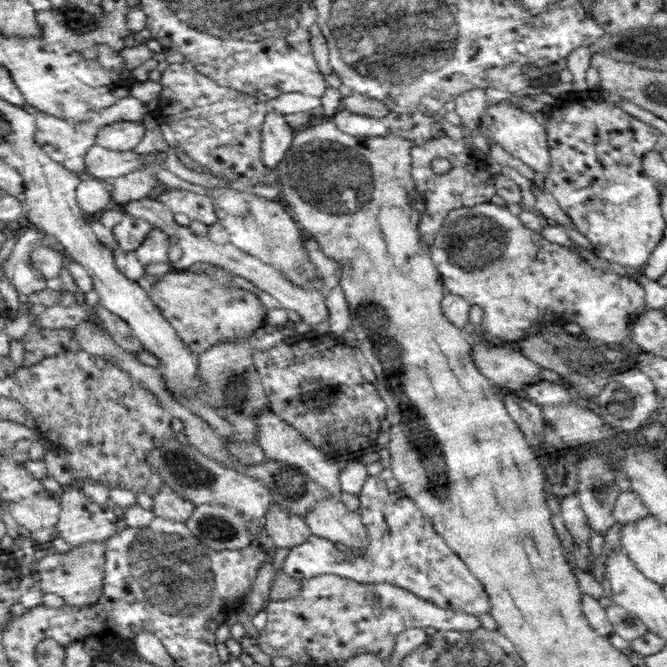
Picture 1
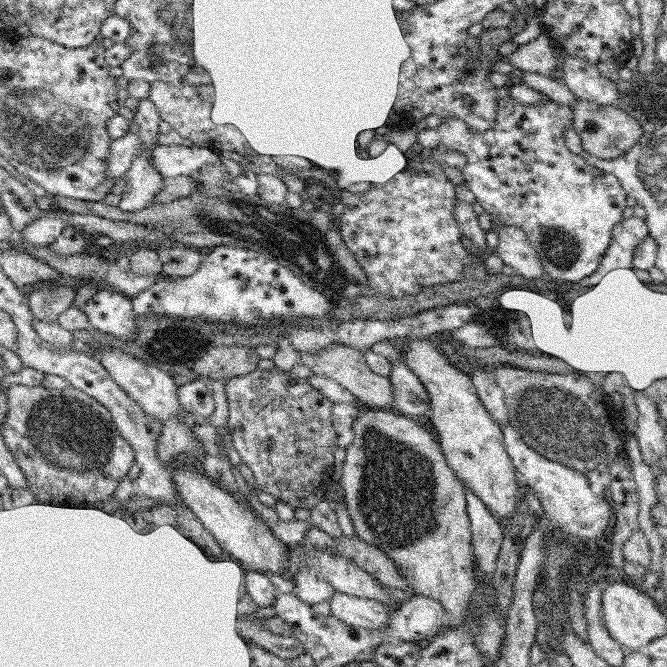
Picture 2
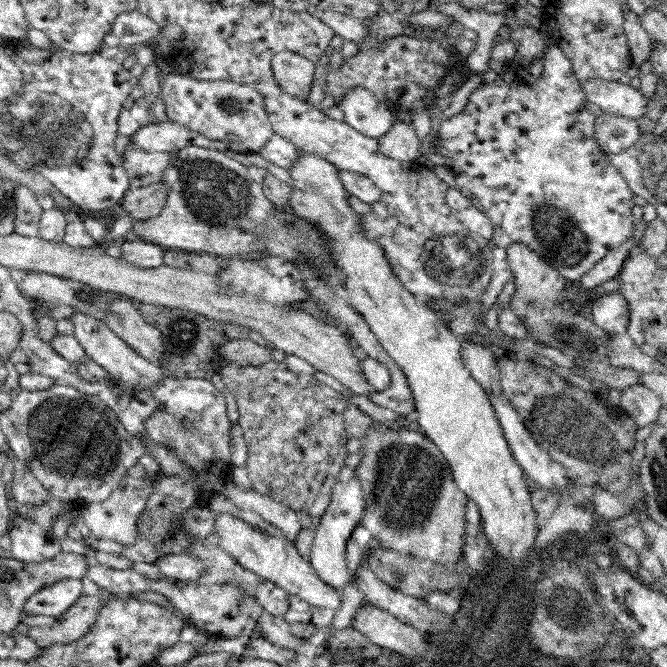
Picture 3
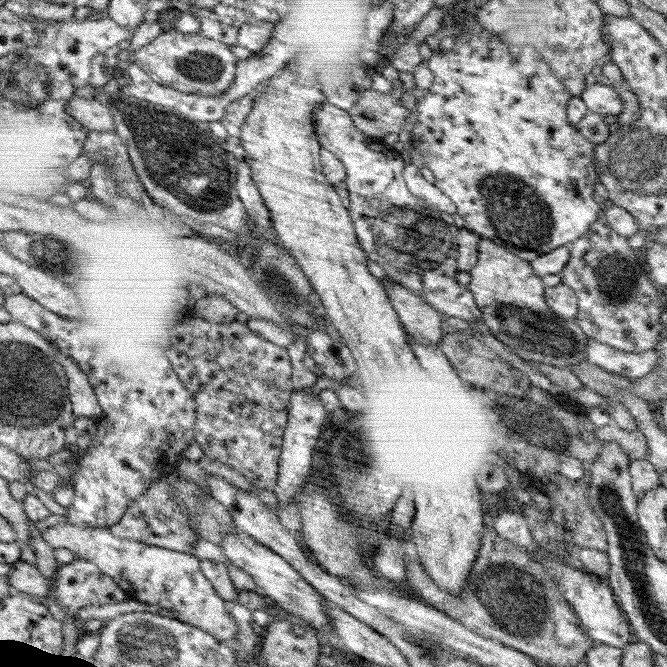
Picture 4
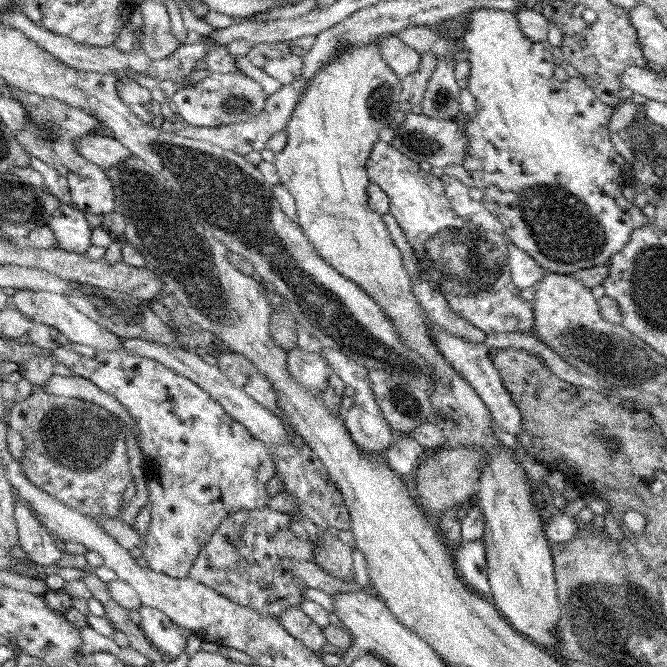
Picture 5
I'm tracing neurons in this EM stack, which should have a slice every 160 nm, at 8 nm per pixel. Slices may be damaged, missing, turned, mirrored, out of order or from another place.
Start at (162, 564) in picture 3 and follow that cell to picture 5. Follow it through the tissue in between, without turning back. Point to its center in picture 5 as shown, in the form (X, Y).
(251, 559)

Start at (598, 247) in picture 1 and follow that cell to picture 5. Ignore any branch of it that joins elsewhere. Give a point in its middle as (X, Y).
(541, 152)

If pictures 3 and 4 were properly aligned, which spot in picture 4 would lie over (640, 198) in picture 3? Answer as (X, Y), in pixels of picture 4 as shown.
(599, 189)

